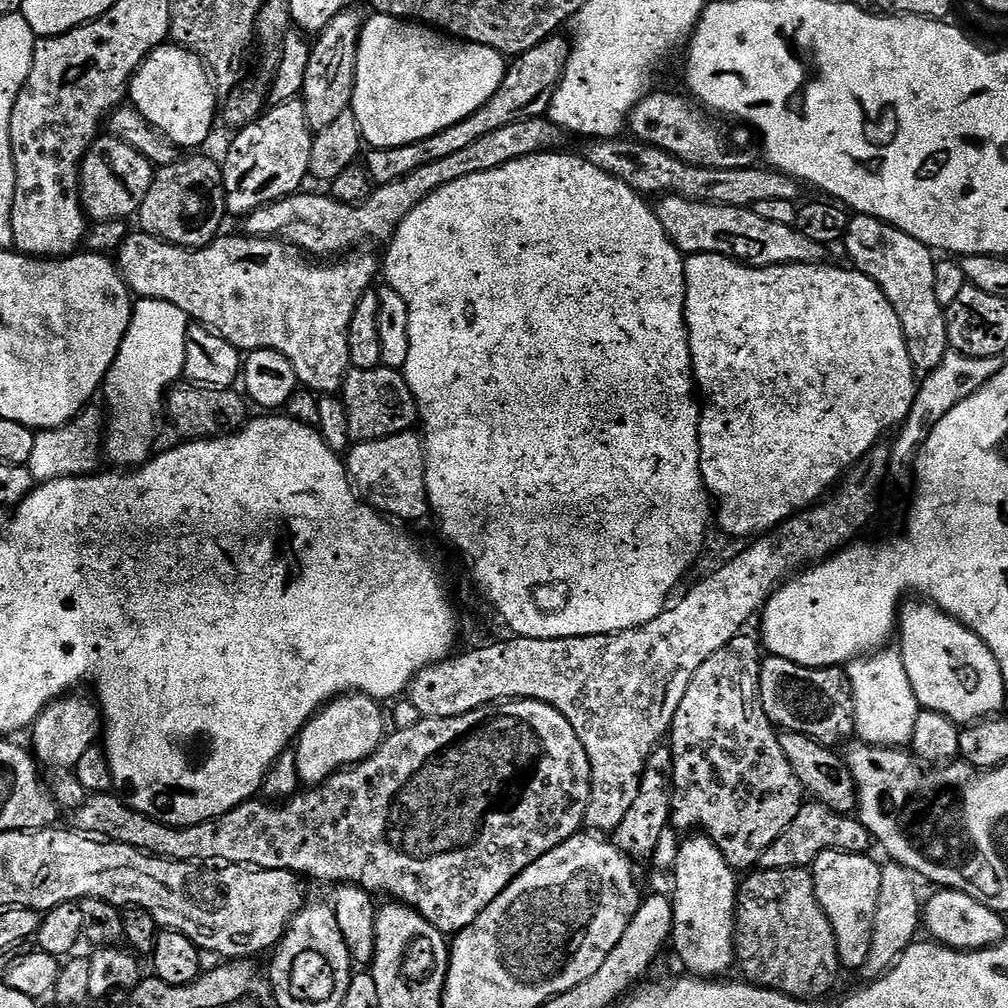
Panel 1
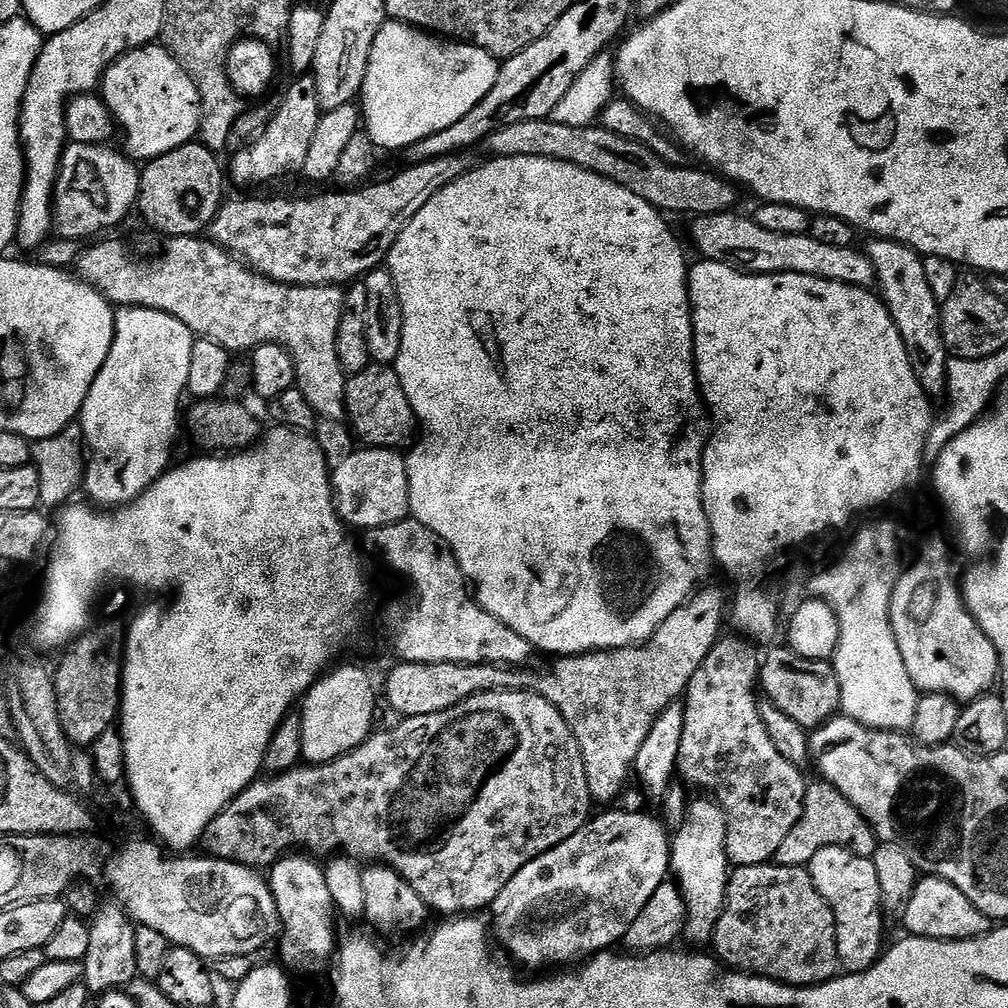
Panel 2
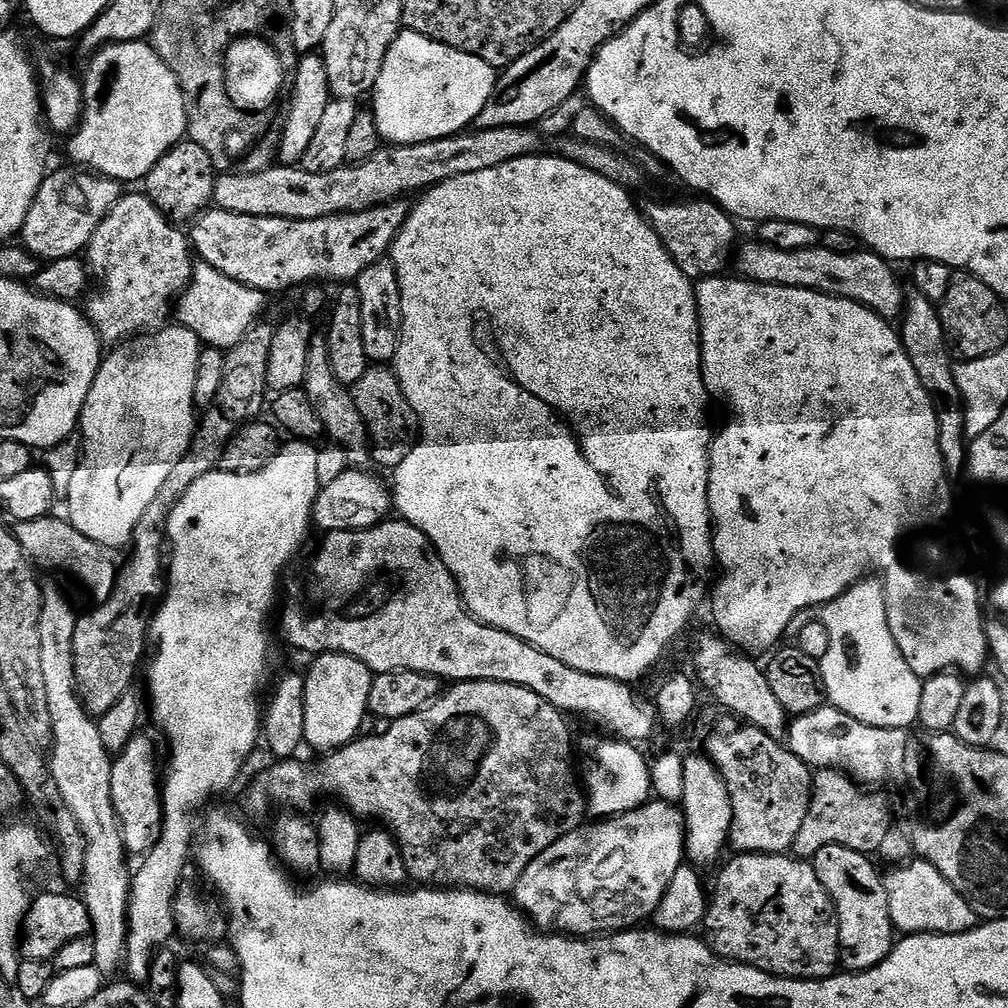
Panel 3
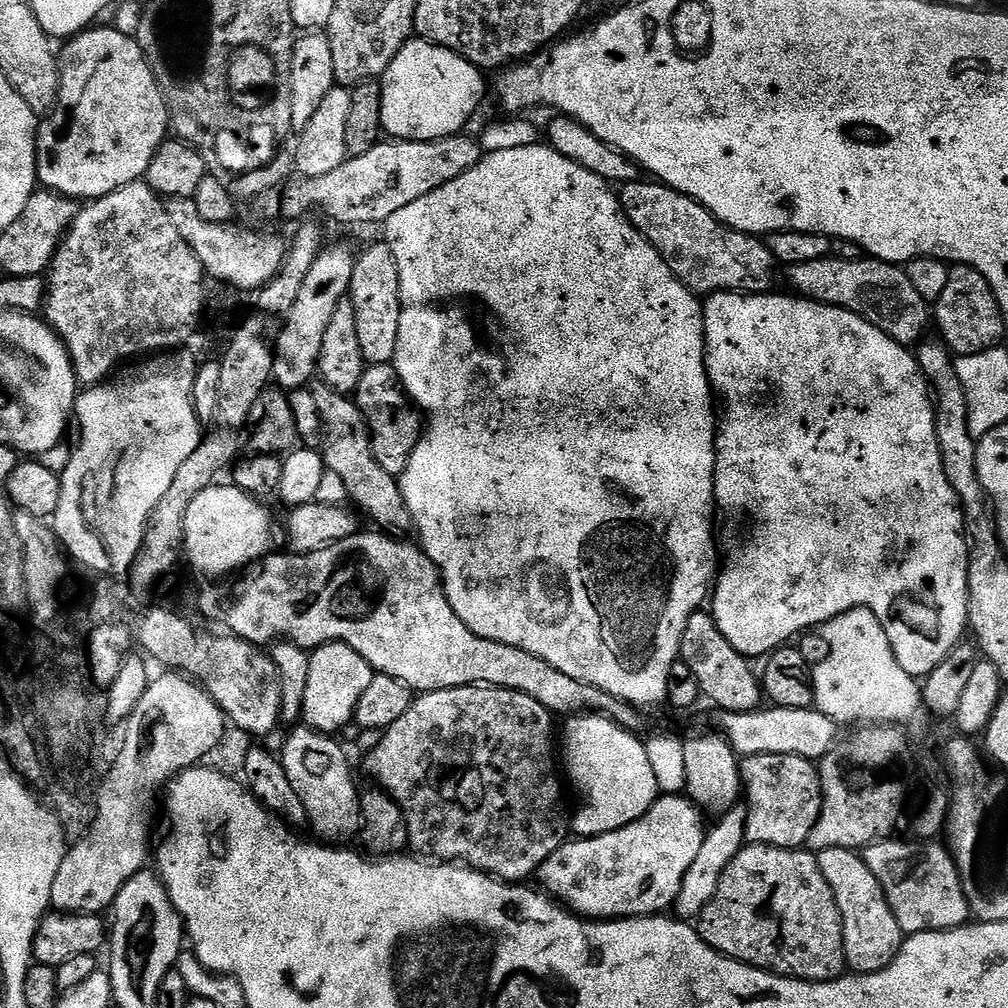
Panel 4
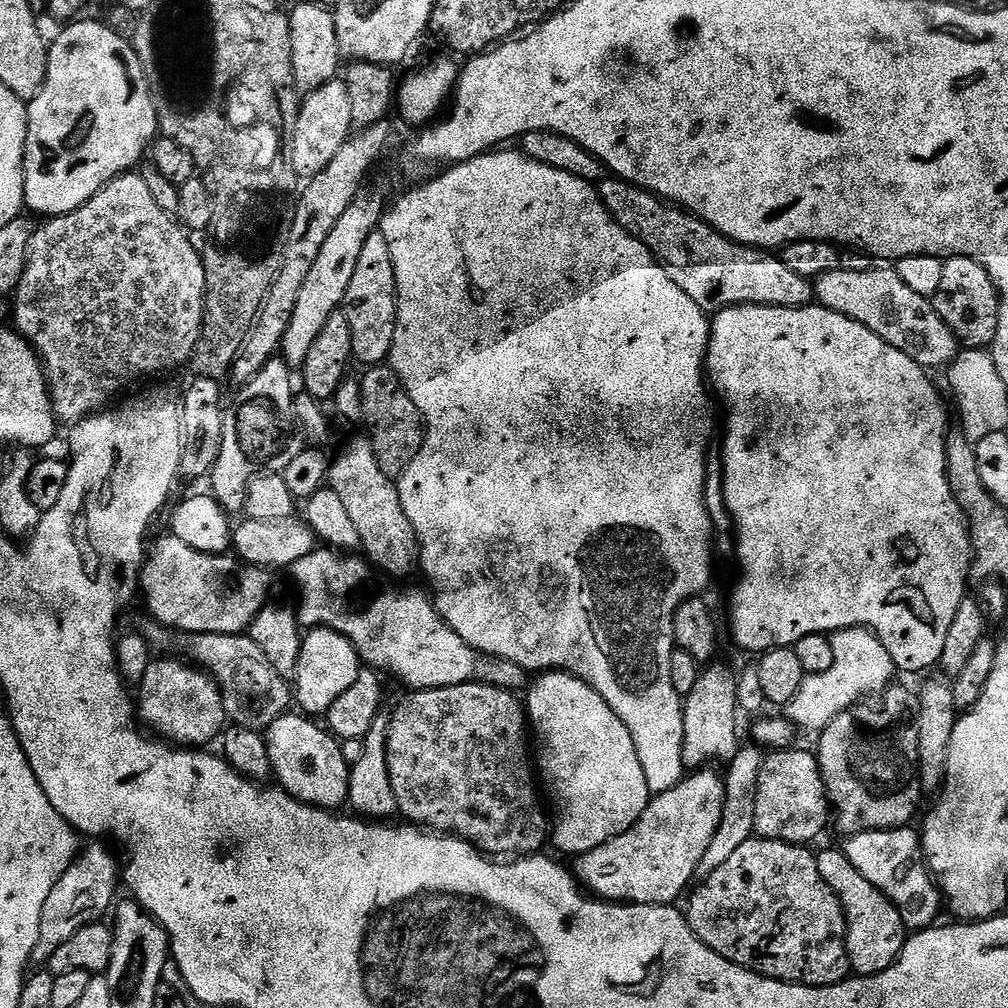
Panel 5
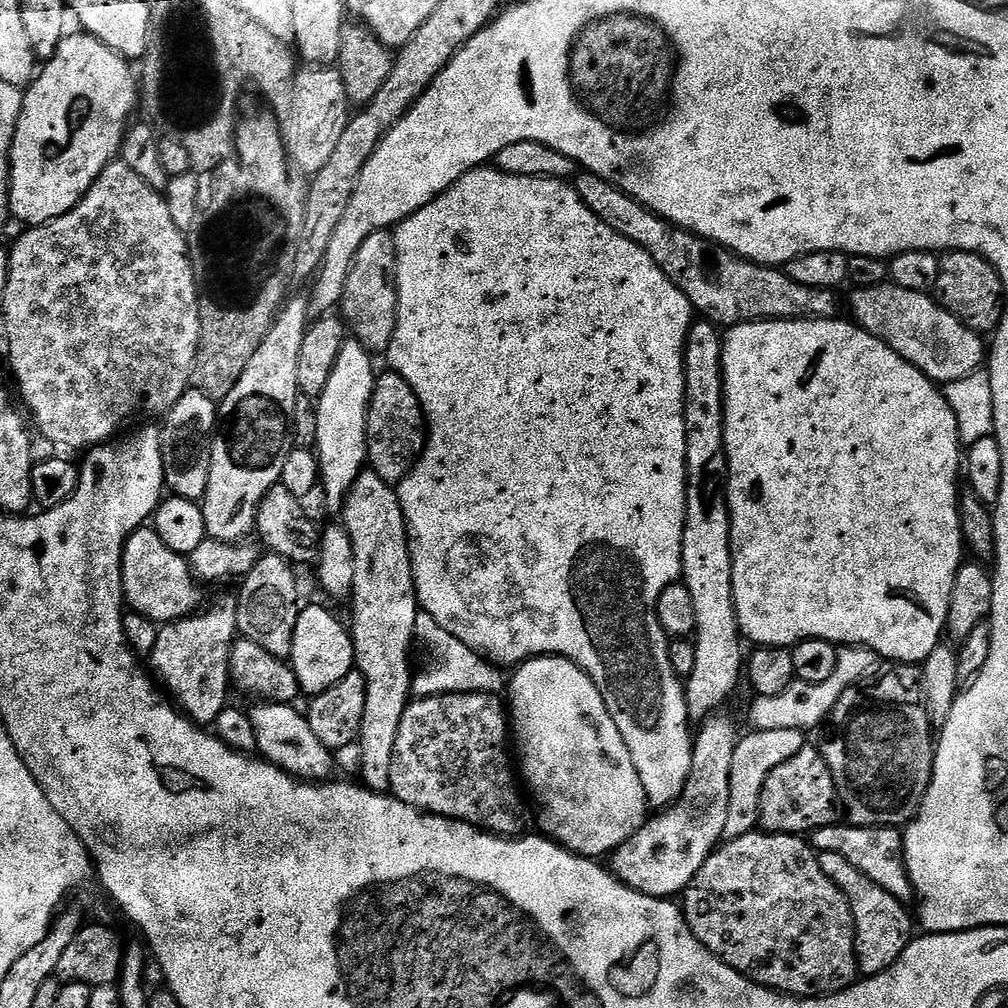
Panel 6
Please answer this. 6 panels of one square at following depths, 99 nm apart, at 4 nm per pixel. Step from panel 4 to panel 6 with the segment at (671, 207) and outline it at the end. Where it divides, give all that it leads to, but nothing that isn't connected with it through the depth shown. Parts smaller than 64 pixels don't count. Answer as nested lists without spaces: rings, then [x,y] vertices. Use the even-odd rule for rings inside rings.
[[[584,170],[575,177],[576,193],[582,198],[606,226],[618,230],[638,246],[642,246],[658,262],[661,270],[669,276],[705,321],[717,326],[743,324],[746,320],[831,320],[839,317],[840,300],[833,290],[818,290],[815,286],[802,286],[788,276],[787,271],[767,264],[755,264],[744,260],[710,240],[703,240],[685,228],[663,220],[651,212],[642,202],[630,194],[615,188],[601,176]]]

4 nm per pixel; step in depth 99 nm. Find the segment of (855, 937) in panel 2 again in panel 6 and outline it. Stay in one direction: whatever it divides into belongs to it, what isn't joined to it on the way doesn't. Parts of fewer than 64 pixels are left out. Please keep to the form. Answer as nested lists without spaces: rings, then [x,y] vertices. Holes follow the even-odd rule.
[[[819,853],[822,874],[838,886],[838,890],[846,898],[850,910],[854,914],[854,926],[856,927],[856,967],[861,977],[877,976],[882,974],[906,950],[906,946],[914,939],[914,916],[907,912],[905,901],[894,898],[878,882],[870,882],[858,866],[850,866],[842,854]]]

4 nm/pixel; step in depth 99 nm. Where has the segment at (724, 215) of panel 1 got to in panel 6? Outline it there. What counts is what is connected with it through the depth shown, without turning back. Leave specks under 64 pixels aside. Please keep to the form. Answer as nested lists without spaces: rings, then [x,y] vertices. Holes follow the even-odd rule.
[[[891,282],[869,288],[856,286],[851,290],[853,291],[851,319],[870,334],[874,334],[874,338],[886,342],[890,350],[906,358],[906,362],[922,370],[922,374],[926,374],[937,385],[943,386],[950,382],[958,382],[958,378],[966,378],[970,374],[981,371],[986,360],[985,337],[979,332],[970,330],[962,322],[958,322],[958,318],[954,318],[954,314],[941,308],[929,293],[906,290]]]

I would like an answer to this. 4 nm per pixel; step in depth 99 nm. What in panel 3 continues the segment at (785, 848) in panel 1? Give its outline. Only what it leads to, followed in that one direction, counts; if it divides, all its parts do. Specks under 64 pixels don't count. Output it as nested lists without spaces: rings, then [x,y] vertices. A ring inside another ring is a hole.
[[[821,768],[812,778],[812,801],[802,830],[794,838],[791,855],[811,861],[818,850],[825,846],[846,846],[846,850],[858,850],[865,854],[879,853],[886,834],[894,825],[892,804],[880,790],[865,790],[850,776],[838,768]]]

